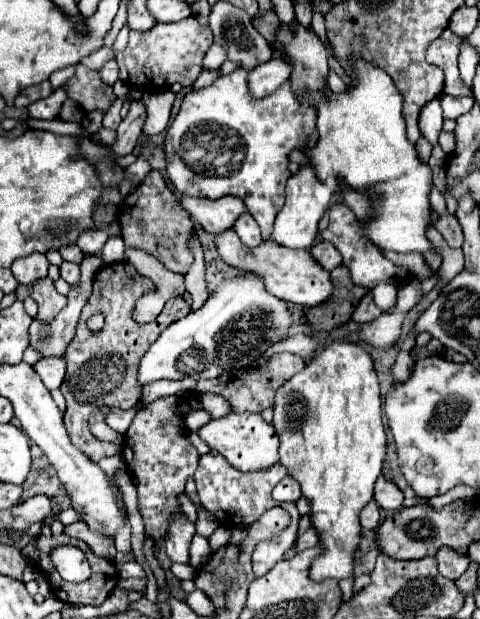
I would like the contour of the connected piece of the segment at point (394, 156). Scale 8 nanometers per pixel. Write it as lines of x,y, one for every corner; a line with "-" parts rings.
296,23
296,33
290,33
286,25
278,31
278,47
280,55
288,57
294,65
294,71
290,75
292,87
300,97
308,97
314,101
318,109
318,133
320,141
316,147
308,149
306,155
312,159
312,167
302,167
300,173
292,175
286,183
286,203
276,215
274,229
270,235
270,241
288,247
288,249
310,249
316,239
316,225
322,219
324,211
328,209
330,197
334,191
342,191
340,183
346,183
358,191
366,191
370,197
372,207
376,209
376,217
370,223
362,223
364,235
374,241
380,249
388,251
434,251
432,243
426,237
426,225
430,221
430,189
432,189
432,169
426,163
420,163
414,145
406,139
406,125
402,117
402,97
396,93
396,87
392,79
380,71
378,67
372,67
364,59
356,59
354,63
354,87
350,87
346,93
332,93
326,95
326,77
328,77
328,51
332,51
332,45
324,45
312,29
304,29
300,23

